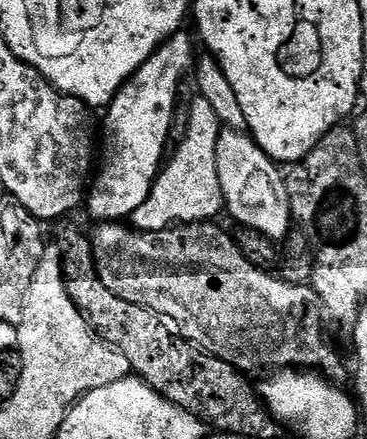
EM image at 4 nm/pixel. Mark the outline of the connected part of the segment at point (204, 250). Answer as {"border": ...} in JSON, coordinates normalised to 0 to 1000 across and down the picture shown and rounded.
{"border":[[[569,501],[564,506],[493,510],[455,524],[376,524],[357,513],[341,510],[335,503],[275,506],[259,517],[264,524],[248,526],[245,533],[251,581],[256,583],[256,601],[262,604],[267,629],[278,638],[278,647],[289,647],[289,656],[300,656],[300,665],[311,665],[311,674],[332,674],[332,683],[343,683],[354,692],[376,692],[431,711],[444,724],[455,724],[477,736],[490,759],[512,777],[531,784],[531,788],[542,788],[548,797],[559,797],[567,806],[580,806],[605,820],[616,820],[629,834],[643,836],[657,847],[698,843],[706,834],[837,838],[850,847],[888,847],[896,863],[926,866],[926,859],[937,852],[935,838],[926,836],[926,806],[899,781],[883,779],[888,708],[883,695],[872,688],[872,677],[850,658],[847,649],[804,651],[774,640],[771,633],[749,622],[692,610],[692,601],[681,601],[681,592],[670,592],[670,583],[659,583],[659,574],[643,560],[640,540],[629,531],[621,535],[616,526],[597,524],[589,513],[586,503]]]}

